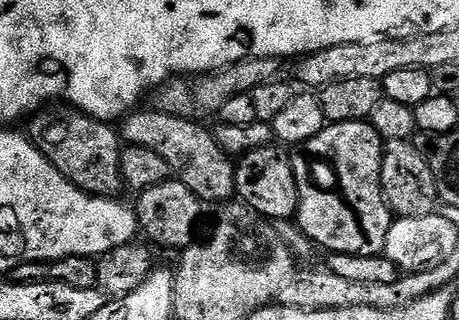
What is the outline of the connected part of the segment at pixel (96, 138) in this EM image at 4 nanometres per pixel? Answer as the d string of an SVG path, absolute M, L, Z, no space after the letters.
M64 104L59 108L45 108L39 111L27 123L27 126L29 130L27 133L30 135L32 143L44 151L44 154L52 159L58 172L62 172L62 176L66 176L66 180L70 180L80 190L85 190L87 194L98 198L116 198L119 195L119 190L125 189L122 160L120 159L122 138L117 131L116 134L112 131L113 127L109 123L99 122L98 119L91 118L89 114L82 114L79 110Z

